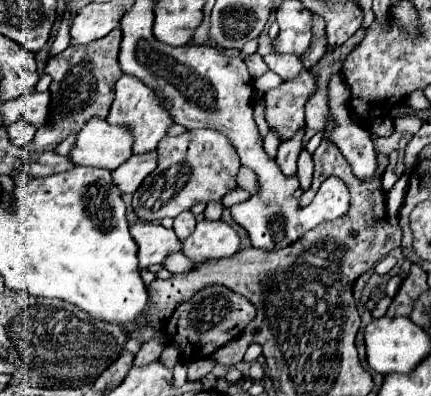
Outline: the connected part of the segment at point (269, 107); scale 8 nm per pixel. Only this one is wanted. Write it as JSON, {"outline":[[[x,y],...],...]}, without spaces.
{"outline":[[[301,70],[299,76],[265,92],[265,118],[279,142],[291,140],[299,126],[305,124],[305,102],[315,94],[315,90],[313,74]]]}

